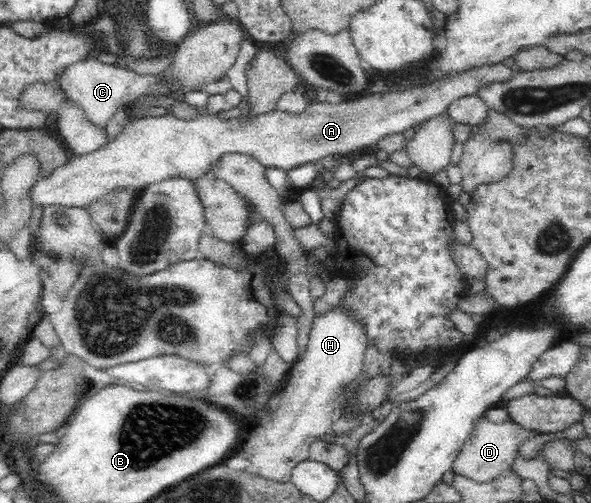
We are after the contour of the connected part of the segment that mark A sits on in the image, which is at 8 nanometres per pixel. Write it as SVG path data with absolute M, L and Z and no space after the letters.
M503 63L481 65L464 72L453 73L448 78L439 78L429 85L405 89L404 92L385 92L383 96L365 97L364 100L354 101L352 104L311 102L303 113L285 113L275 109L271 113L263 113L257 117L247 115L244 118L221 120L217 114L208 114L187 121L171 114L158 117L143 116L143 119L127 121L118 136L110 142L107 140L97 151L87 155L73 155L65 166L60 166L50 176L37 180L31 188L29 199L32 205L41 205L41 207L55 204L63 207L86 207L111 190L131 188L141 191L148 185L165 181L170 177L181 177L193 182L211 171L213 163L217 163L225 153L249 155L263 167L289 171L307 163L320 161L319 159L327 155L345 156L361 147L375 145L393 133L410 133L412 126L445 112L447 105L455 99L475 94L482 85L507 81L515 73L517 71L511 70Z

